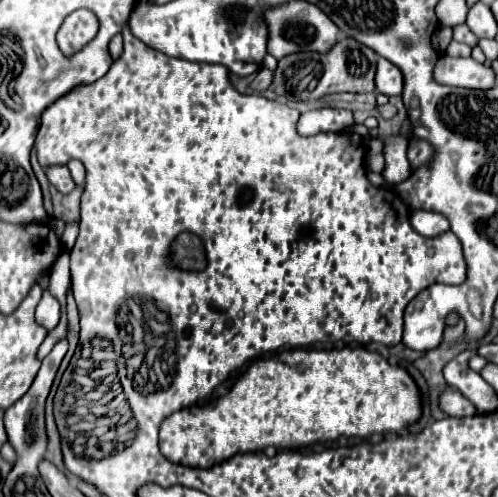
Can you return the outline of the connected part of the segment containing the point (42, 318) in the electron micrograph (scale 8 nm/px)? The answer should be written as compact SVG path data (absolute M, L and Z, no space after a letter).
M48 277L40 285L44 287L44 295L42 295L42 301L36 307L36 323L40 323L46 329L52 329L52 327L56 327L56 323L60 319L60 303L46 289Z

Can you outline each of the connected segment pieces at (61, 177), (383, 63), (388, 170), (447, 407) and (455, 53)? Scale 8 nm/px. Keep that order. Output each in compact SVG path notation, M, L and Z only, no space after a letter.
M66 165L48 167L48 169L46 169L46 177L48 177L48 181L50 181L62 195L66 195L66 193L70 193L70 191L74 189L74 181L72 181L70 171L68 171Z
M378 57L374 83L376 83L376 91L382 95L394 97L394 95L402 93L402 73L396 65L386 61L384 57Z
M396 135L384 137L384 171L382 171L382 177L388 185L402 183L412 173L410 163L406 159L406 147L408 147L408 141L402 137L396 137Z
M448 384L440 396L440 407L450 417L470 417L476 414L475 406L472 403L465 403L465 400L462 400L462 394Z
M452 41L448 45L448 49L446 49L446 55L452 55L452 57L470 57L470 51L472 51L472 47L462 45L458 41Z

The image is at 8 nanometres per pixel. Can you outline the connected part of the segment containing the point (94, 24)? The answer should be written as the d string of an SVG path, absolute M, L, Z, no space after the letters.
M86 9L74 11L64 19L56 35L60 51L72 57L72 53L76 53L96 36L98 29L98 19L91 11Z

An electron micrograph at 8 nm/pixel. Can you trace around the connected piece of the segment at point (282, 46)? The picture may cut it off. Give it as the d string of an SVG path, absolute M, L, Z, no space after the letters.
M290 1L284 3L280 7L274 7L266 11L266 23L268 23L268 53L274 55L276 59L286 57L288 53L296 53L296 51L316 51L316 53L324 53L330 51L332 45L336 45L338 41L338 27L328 19L328 15L324 15L324 11L320 11L316 5L306 3L306 1Z

